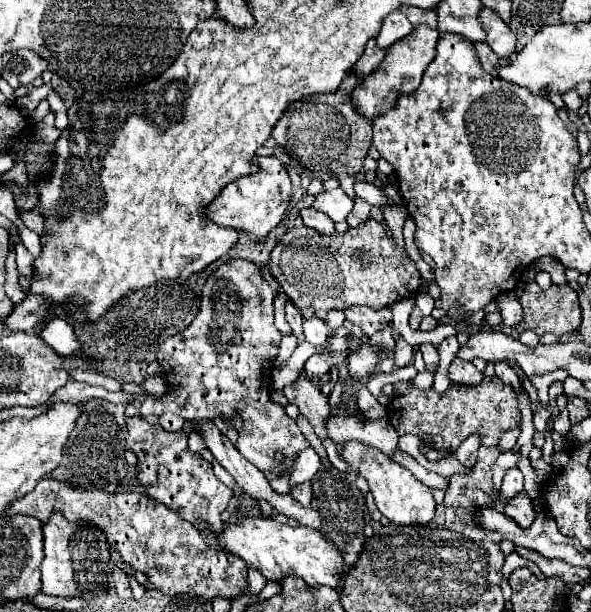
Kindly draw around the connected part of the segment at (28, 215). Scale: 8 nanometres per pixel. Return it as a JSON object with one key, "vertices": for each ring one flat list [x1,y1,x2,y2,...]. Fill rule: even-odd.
{"vertices":[[17,208,17,214,19,214,19,218,23,220,23,224,25,224,27,228,35,230,39,236,45,234,45,226,43,226,43,216,41,216,41,214,37,214,37,212,33,212,33,210,23,212,21,208]]}

